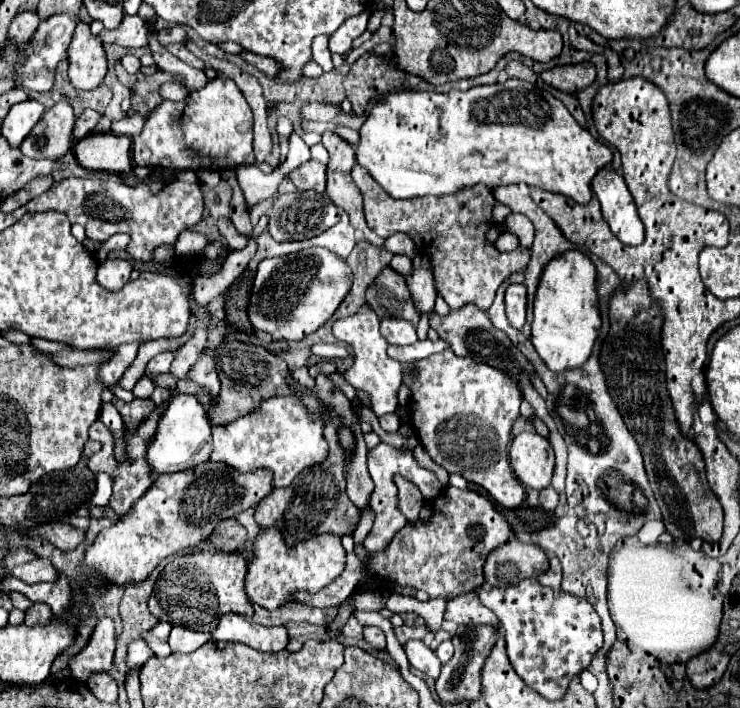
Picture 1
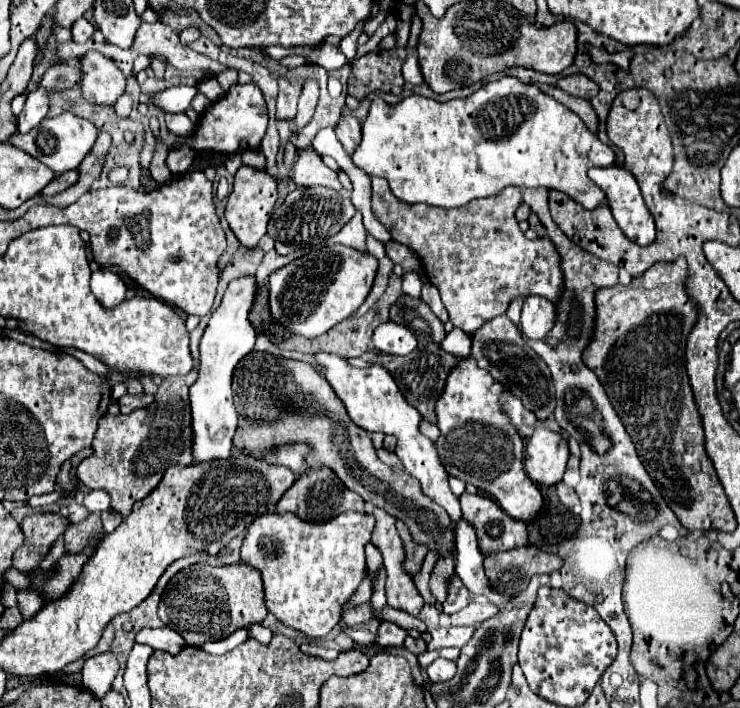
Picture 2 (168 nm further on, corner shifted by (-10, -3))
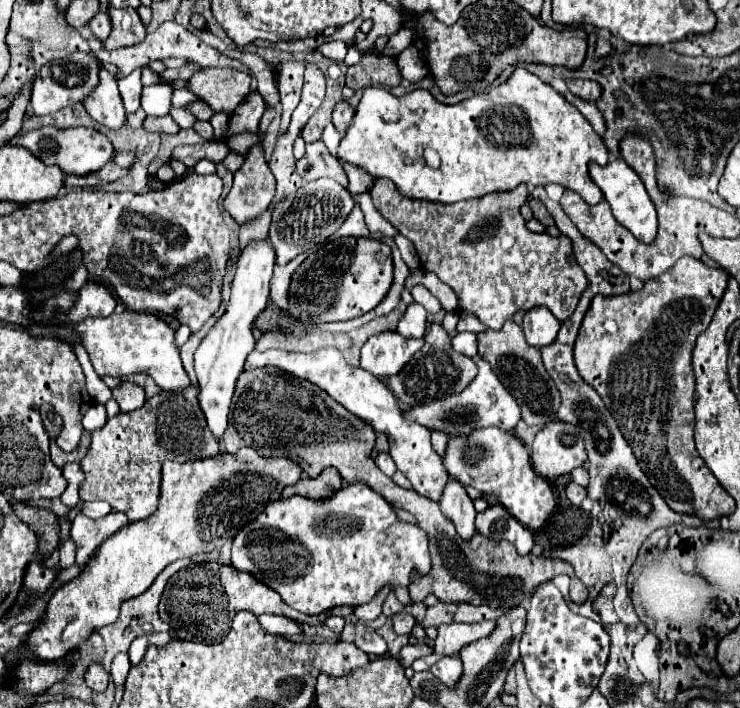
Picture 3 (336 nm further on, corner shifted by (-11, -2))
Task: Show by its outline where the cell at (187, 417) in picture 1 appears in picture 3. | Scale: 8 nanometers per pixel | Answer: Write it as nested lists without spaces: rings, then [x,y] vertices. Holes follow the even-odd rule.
[[[270,240],[248,244],[248,248],[240,254],[236,262],[236,274],[232,280],[232,296],[226,306],[226,312],[216,320],[216,324],[210,328],[210,332],[200,342],[194,354],[194,368],[198,376],[198,402],[206,416],[210,432],[216,436],[220,444],[224,442],[224,432],[228,428],[228,414],[230,414],[230,402],[232,402],[236,380],[240,372],[244,370],[244,362],[248,354],[256,346],[256,340],[252,336],[252,324],[254,324],[254,318],[268,304],[268,294],[270,294],[268,284],[272,278],[274,262],[276,262],[276,254]]]

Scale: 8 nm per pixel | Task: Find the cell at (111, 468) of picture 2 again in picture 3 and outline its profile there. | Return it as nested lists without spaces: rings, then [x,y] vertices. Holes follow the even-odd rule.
[[[190,386],[184,390],[178,390],[170,396],[170,392],[160,392],[146,400],[146,404],[140,410],[134,412],[118,412],[114,418],[108,418],[108,422],[92,432],[92,444],[86,454],[86,458],[80,462],[80,468],[84,472],[84,482],[80,484],[80,500],[104,500],[114,510],[124,512],[132,522],[148,518],[156,506],[158,506],[158,494],[160,494],[160,468],[164,460],[176,460],[176,462],[190,462],[200,458],[210,458],[220,454],[220,444],[216,444],[216,438],[206,426],[204,414],[198,406],[198,388]]]

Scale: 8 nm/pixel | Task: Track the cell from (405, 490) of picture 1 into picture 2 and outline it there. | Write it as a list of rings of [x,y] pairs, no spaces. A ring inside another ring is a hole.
[[[399,527],[397,531],[399,531],[399,535],[401,535],[403,543],[405,543],[405,569],[411,571],[411,575],[415,575],[415,573],[419,573],[427,551],[421,545],[413,545],[411,543],[409,533],[407,533],[407,527]]]

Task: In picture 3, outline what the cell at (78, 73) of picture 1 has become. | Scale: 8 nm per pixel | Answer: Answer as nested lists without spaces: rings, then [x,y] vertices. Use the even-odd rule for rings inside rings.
[[[100,68],[100,86],[96,86],[92,96],[84,100],[84,108],[94,120],[108,128],[120,128],[126,122],[126,112],[118,92],[118,78],[106,68]]]

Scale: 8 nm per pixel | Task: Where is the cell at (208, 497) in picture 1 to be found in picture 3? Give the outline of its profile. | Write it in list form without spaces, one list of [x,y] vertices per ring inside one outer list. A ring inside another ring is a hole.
[[[242,448],[238,454],[222,452],[214,458],[194,460],[194,462],[164,462],[162,466],[162,486],[160,486],[160,500],[158,510],[138,522],[130,522],[128,526],[120,528],[116,536],[110,536],[100,544],[96,556],[86,562],[80,576],[72,582],[64,584],[54,592],[48,600],[44,614],[40,616],[36,628],[26,636],[24,648],[40,662],[58,662],[64,660],[70,652],[76,652],[84,642],[88,642],[90,634],[96,628],[112,624],[120,616],[120,604],[124,600],[136,598],[144,594],[156,576],[174,560],[184,556],[194,556],[206,550],[218,550],[226,542],[234,540],[236,532],[250,524],[270,502],[280,500],[280,494],[286,486],[296,484],[302,476],[302,470],[288,458],[264,458],[258,456],[252,448]]]

